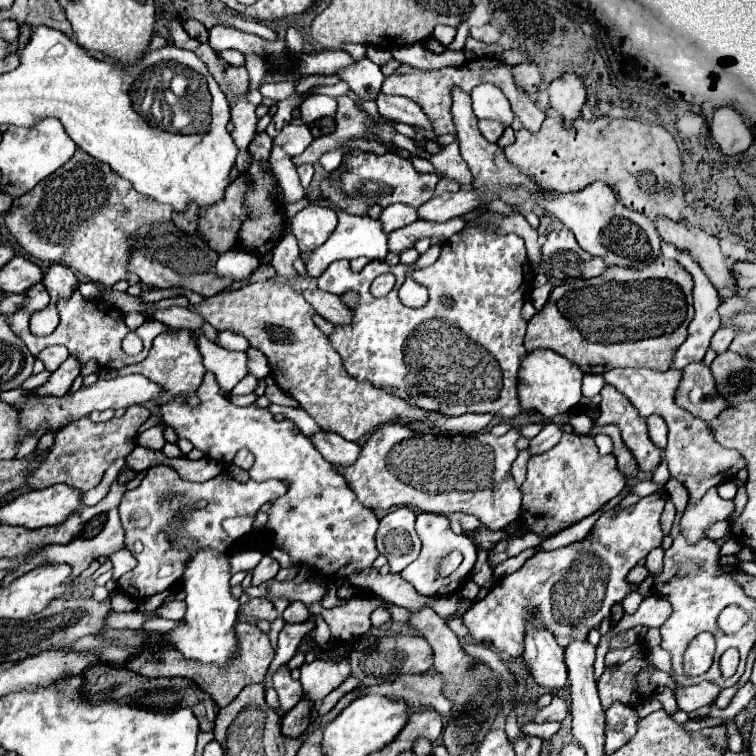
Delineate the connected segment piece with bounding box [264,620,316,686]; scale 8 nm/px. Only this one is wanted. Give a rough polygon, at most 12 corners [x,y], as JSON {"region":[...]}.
{"region":[[312,620],[284,624],[276,658],[272,660],[264,686],[272,684],[272,674],[288,662],[306,634],[316,628]]}

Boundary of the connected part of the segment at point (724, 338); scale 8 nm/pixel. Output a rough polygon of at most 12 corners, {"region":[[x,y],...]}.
{"region":[[720,328],[709,347],[717,354],[728,349],[734,330]]}

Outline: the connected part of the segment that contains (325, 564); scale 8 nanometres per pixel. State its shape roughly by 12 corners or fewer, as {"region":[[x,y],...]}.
{"region":[[212,372],[162,418],[206,458],[290,480],[266,528],[342,580],[378,558],[376,514],[290,420],[234,406]]}

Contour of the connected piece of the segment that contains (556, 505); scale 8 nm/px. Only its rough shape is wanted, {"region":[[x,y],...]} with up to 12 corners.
{"region":[[592,436],[528,462],[524,528],[552,536],[624,486]]}

